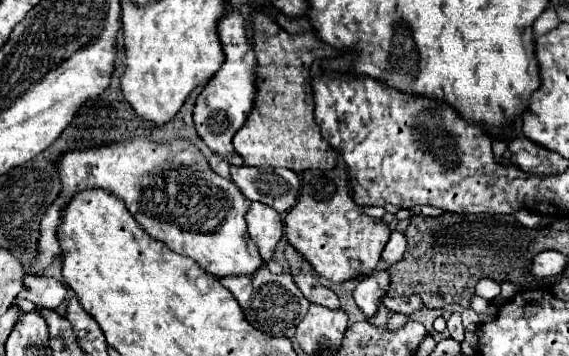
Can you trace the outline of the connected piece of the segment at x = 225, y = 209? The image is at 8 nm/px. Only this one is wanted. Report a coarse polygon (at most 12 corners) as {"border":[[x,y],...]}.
{"border":[[194,143],[66,153],[32,275],[70,199],[104,189],[216,279],[252,275],[248,199]]}

